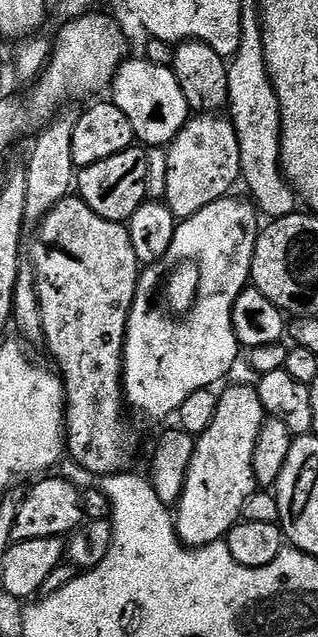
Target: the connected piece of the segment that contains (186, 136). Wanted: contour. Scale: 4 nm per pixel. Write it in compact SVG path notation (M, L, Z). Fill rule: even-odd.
M200 113L166 147L166 189L163 202L178 221L194 217L206 205L225 198L241 178L238 137L231 118L216 113Z

